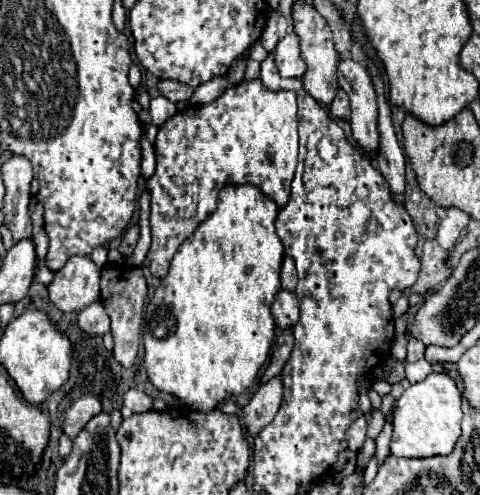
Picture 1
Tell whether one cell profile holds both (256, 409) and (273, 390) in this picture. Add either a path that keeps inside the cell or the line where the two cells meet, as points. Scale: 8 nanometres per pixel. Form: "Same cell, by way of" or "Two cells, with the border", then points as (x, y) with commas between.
Same cell, by way of (258, 403)

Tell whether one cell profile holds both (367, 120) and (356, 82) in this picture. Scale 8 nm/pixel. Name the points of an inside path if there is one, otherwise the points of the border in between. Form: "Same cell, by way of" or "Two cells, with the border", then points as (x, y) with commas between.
Same cell, by way of (362, 100)

